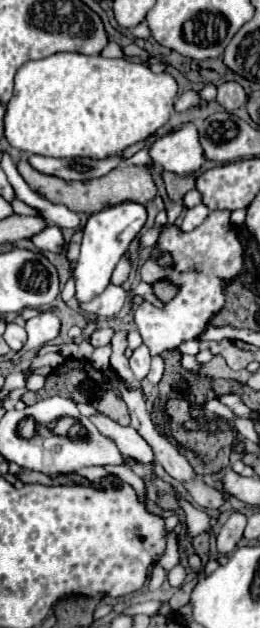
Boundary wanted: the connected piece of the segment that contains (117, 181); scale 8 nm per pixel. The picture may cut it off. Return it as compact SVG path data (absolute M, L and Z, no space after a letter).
M23 159L17 165L21 177L27 181L27 185L39 193L41 197L45 197L51 203L59 203L65 205L67 209L75 211L75 213L97 213L105 207L123 203L123 201L137 201L137 203L147 203L151 199L155 199L157 195L157 187L153 181L153 175L147 167L137 167L137 165L129 165L129 167L117 167L113 171L109 171L109 175L103 175L101 179L91 179L89 183L65 183L63 179L51 177L51 175L41 175L39 171L33 171L33 167L29 167L29 163Z

